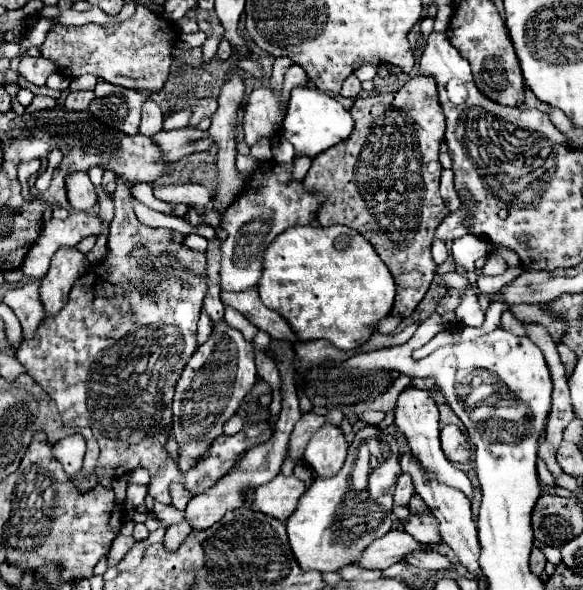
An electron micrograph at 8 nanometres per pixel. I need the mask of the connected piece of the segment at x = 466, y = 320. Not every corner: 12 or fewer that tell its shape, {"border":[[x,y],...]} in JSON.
{"border":[[473,291],[463,293],[457,307],[459,323],[481,327],[485,315]]}

